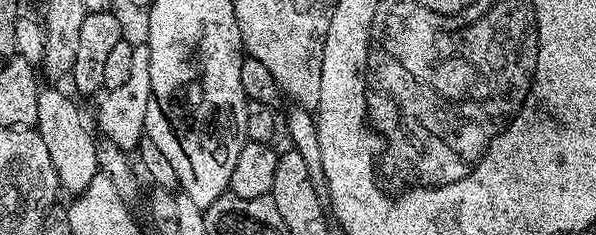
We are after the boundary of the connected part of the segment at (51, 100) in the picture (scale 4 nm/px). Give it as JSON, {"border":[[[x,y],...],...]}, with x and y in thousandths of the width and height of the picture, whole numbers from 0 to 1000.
{"border":[[[70,370],[62,417],[59,549],[82,643],[101,804],[119,834],[141,817],[149,774],[166,740],[166,621],[146,562],[131,451],[106,387]]]}

